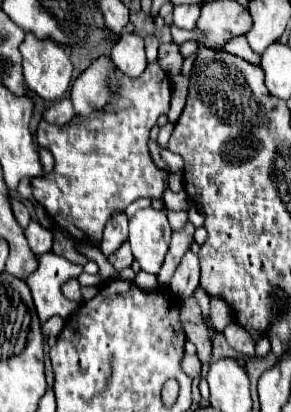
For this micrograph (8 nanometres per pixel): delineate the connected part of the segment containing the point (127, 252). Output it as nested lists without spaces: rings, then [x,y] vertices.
[[[123,242],[111,256],[107,256],[107,260],[111,262],[111,266],[113,266],[115,270],[123,270],[123,268],[131,266],[131,262],[133,262],[133,254],[131,254],[131,246],[129,246],[129,242]]]

